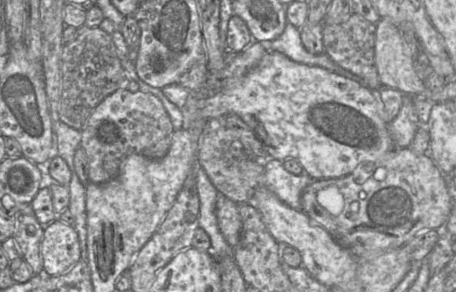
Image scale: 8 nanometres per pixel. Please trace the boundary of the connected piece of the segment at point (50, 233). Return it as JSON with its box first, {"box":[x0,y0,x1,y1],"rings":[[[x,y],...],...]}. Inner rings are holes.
{"box":[40,219,80,276],"rings":[[[59,219],[47,224],[40,243],[42,266],[49,276],[56,276],[80,260],[79,239],[74,227]]]}

